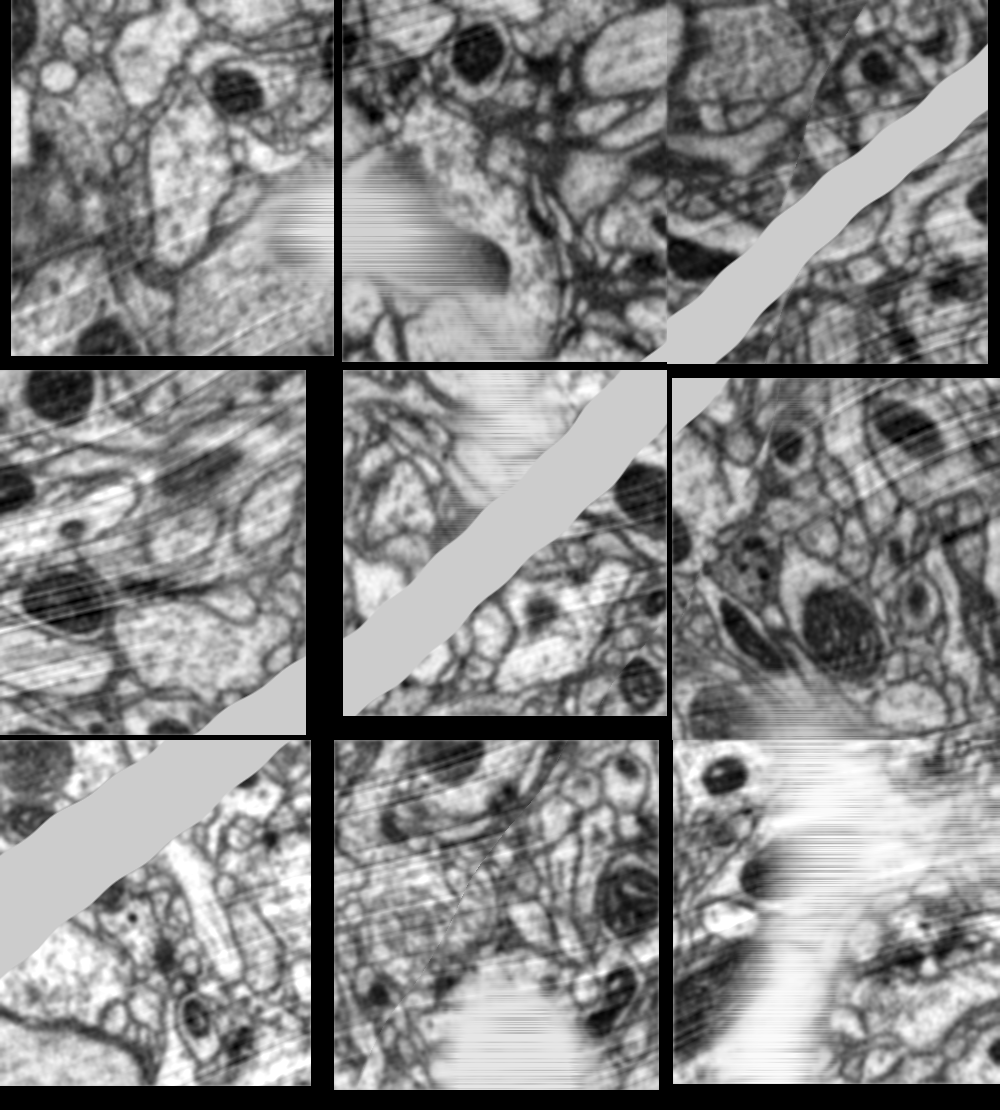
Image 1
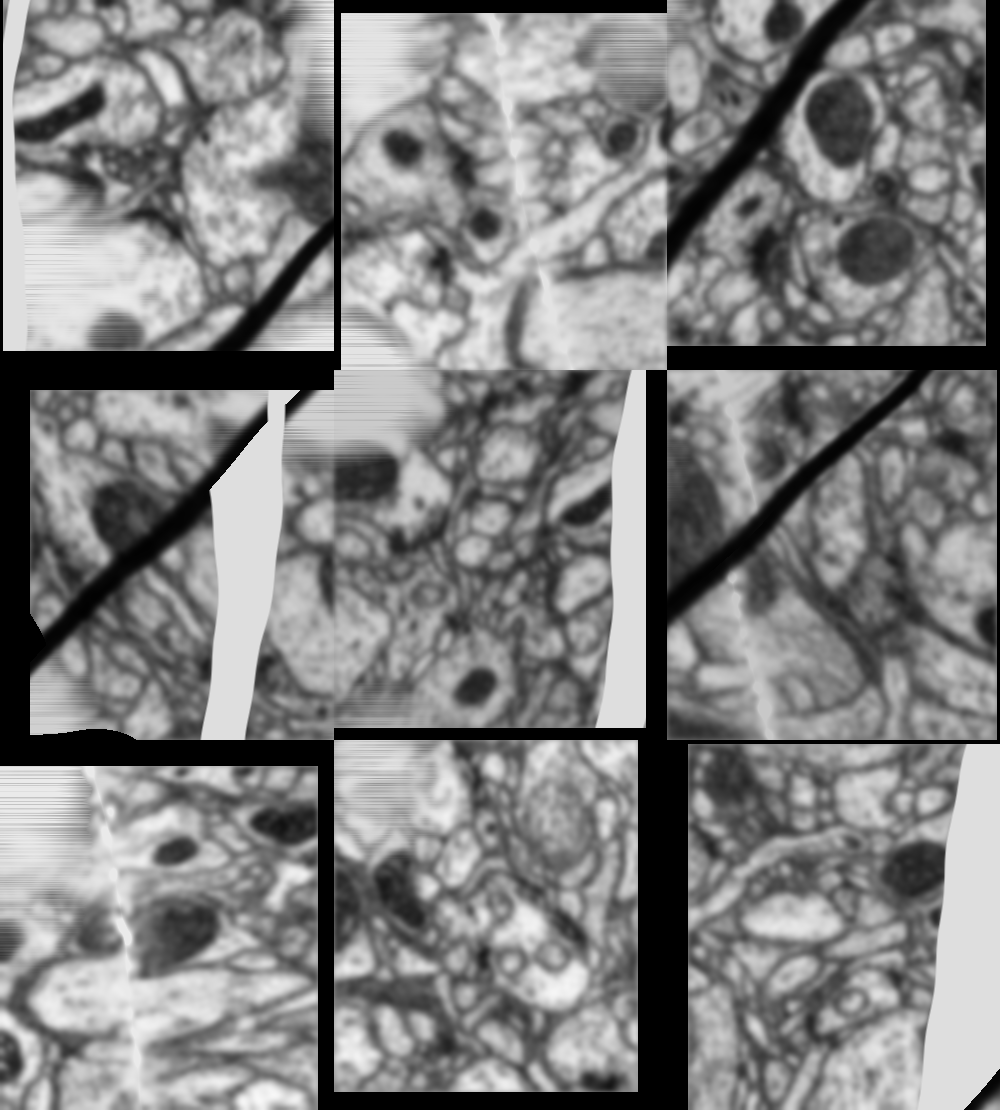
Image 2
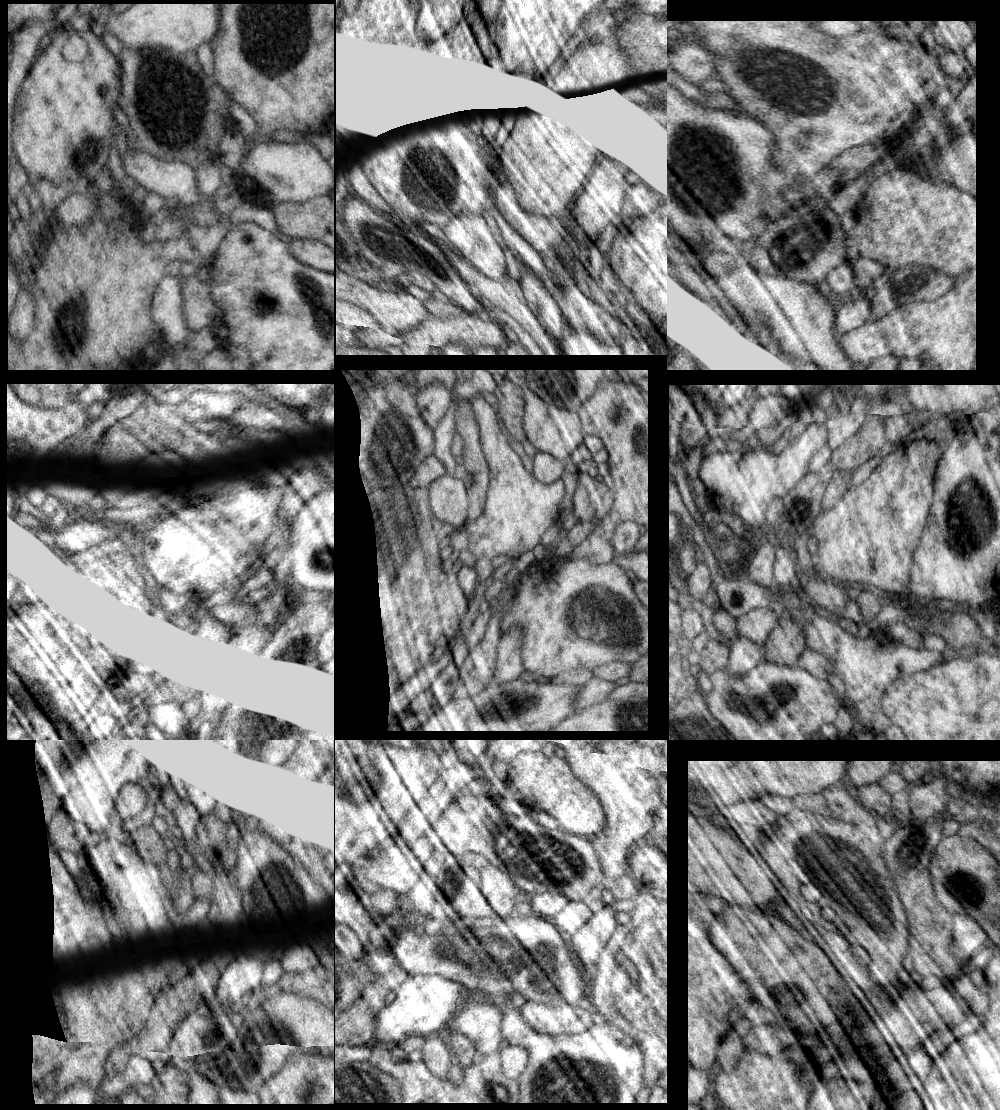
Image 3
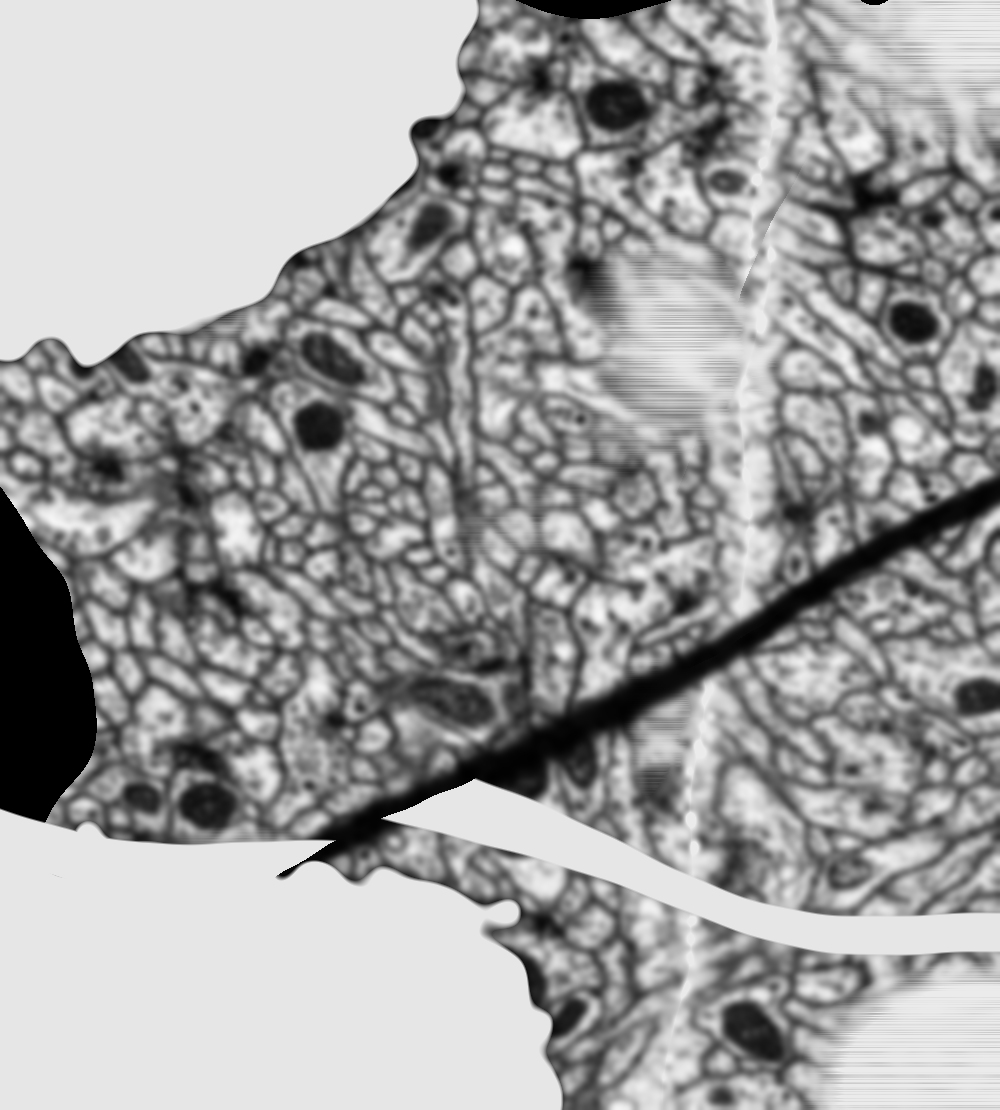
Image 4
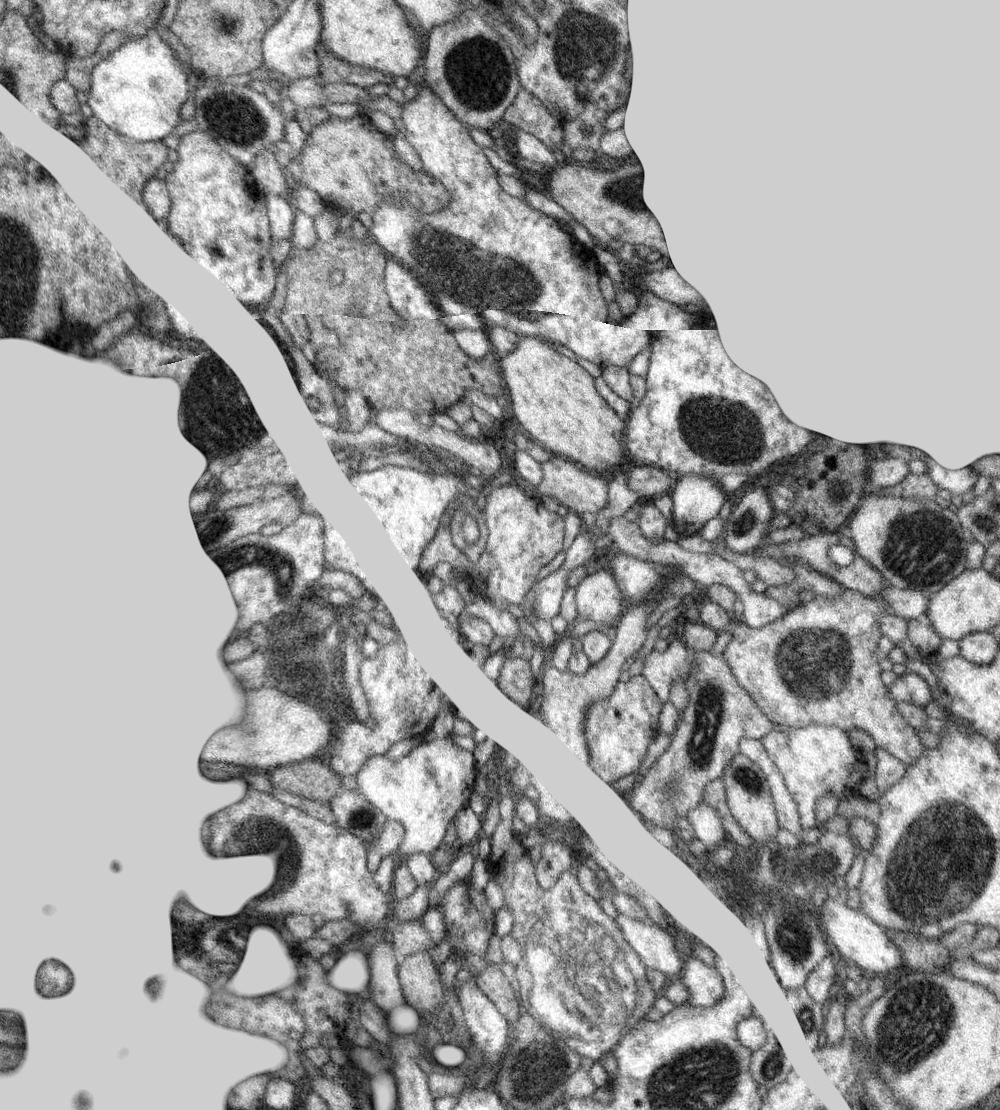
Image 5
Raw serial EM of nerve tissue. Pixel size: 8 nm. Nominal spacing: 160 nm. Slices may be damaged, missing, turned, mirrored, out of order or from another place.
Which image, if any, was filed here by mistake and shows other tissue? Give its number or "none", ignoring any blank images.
4

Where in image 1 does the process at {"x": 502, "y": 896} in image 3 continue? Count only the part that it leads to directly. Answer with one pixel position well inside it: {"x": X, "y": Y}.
{"x": 558, "y": 815}

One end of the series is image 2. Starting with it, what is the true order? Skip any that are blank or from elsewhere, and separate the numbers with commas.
2, 1, 5, 3

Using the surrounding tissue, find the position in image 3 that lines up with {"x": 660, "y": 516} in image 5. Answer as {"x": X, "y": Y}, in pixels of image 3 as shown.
{"x": 523, "y": 269}

